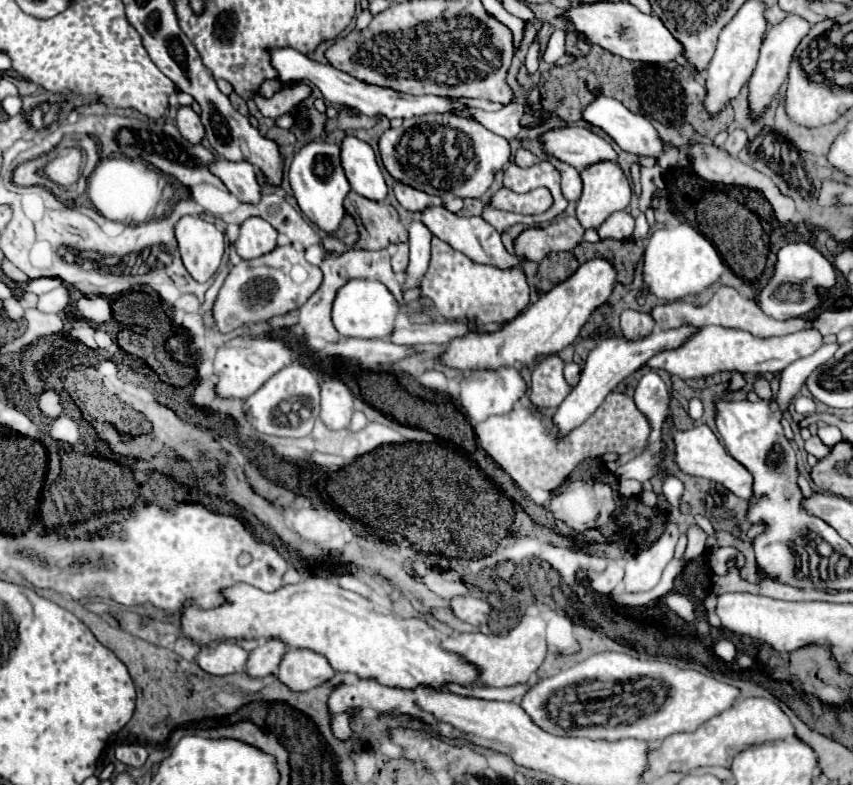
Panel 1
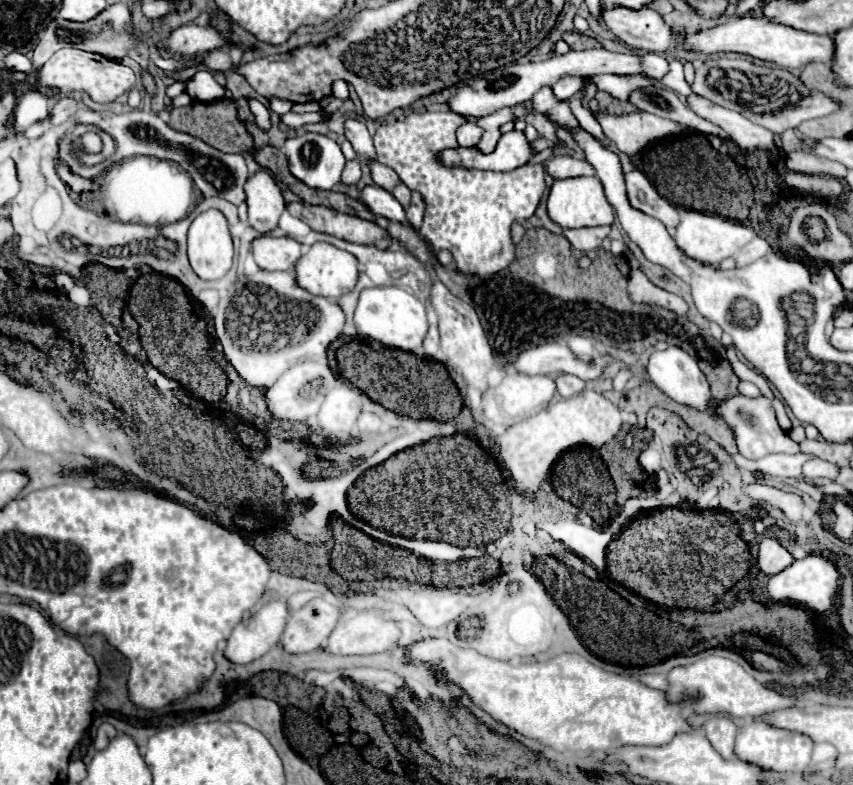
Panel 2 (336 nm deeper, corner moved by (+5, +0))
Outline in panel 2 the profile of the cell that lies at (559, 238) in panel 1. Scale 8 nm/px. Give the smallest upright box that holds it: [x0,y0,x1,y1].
[564,227,610,251]

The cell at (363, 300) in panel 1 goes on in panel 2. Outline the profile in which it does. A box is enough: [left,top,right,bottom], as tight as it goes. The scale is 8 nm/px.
[354,287,428,351]

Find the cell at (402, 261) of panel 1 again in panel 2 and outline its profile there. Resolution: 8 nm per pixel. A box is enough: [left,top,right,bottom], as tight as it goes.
[406,191,424,231]

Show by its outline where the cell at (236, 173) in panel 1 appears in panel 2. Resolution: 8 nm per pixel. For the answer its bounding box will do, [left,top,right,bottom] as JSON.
[244,169,286,233]

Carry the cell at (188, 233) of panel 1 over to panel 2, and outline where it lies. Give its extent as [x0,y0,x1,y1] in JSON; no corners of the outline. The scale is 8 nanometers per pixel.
[188,209,232,281]

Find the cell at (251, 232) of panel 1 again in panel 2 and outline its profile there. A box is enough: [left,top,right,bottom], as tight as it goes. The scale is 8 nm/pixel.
[252,235,302,271]

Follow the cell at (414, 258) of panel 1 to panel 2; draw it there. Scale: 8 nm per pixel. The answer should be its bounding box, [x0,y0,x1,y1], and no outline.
[392,183,412,209]

